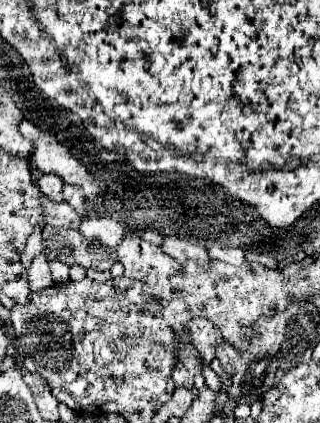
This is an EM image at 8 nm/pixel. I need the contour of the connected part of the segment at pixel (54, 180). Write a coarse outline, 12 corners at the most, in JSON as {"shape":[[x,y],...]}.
{"shape":[[40,175],[36,185],[52,201],[62,199],[56,175]]}

